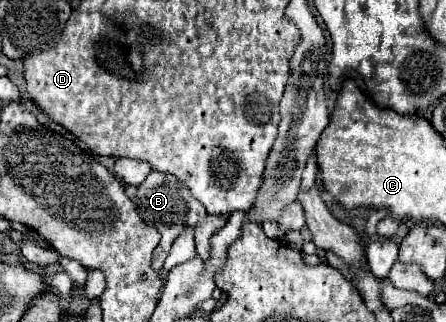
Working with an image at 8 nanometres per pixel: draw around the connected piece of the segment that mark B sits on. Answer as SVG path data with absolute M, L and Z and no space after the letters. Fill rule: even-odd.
M151 170L151 174L145 178L143 184L137 186L137 212L145 224L155 226L161 234L161 242L153 252L153 270L161 270L163 262L173 246L173 242L179 238L185 226L195 228L201 220L205 220L207 212L205 206L189 192L189 188L179 182L173 174L163 174L159 170Z

